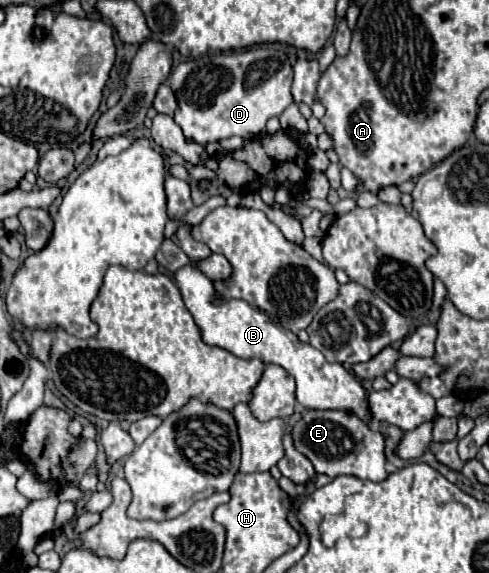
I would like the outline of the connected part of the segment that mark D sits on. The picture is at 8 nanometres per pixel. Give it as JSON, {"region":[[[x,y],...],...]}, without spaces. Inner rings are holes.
{"region":[[[251,47],[247,51],[225,51],[225,53],[209,53],[197,59],[189,59],[179,63],[175,71],[169,75],[169,85],[177,97],[175,109],[175,123],[181,127],[185,139],[195,143],[215,143],[221,139],[229,139],[233,135],[253,139],[265,135],[265,123],[269,117],[279,117],[291,103],[291,81],[293,69],[291,63],[281,49],[265,49],[265,47]]]}

